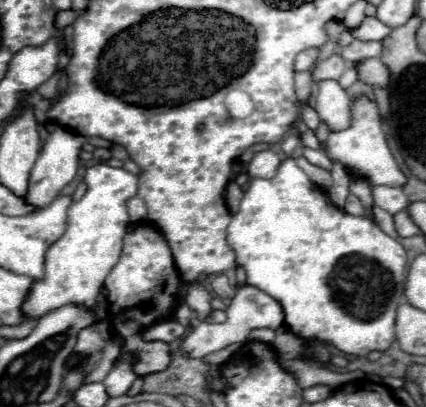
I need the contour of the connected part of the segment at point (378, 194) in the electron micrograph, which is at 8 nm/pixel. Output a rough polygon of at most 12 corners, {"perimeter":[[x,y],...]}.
{"perimeter":[[374,186],[376,206],[398,214],[410,206],[402,188]]}

